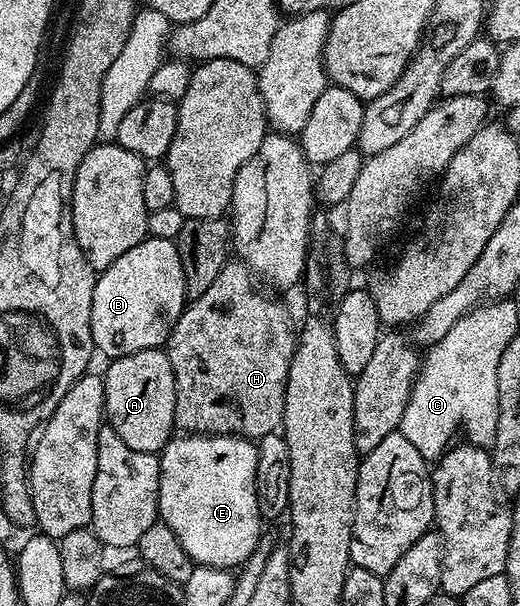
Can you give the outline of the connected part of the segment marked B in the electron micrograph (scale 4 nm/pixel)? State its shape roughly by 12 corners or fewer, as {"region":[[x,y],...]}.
{"region":[[150,236],[95,279],[110,360],[162,347],[183,315],[174,241]]}

